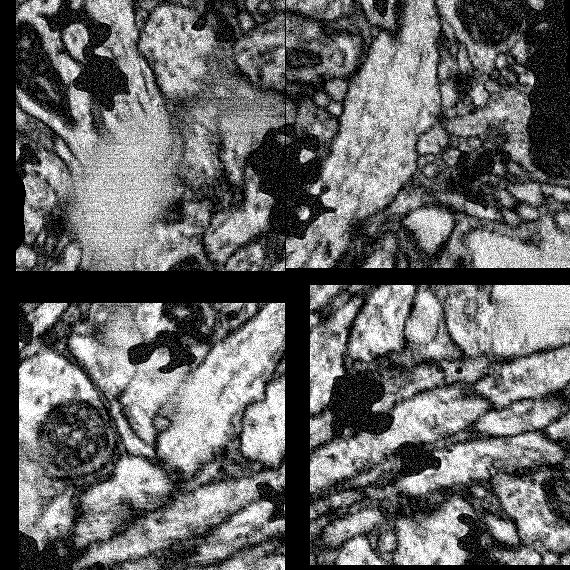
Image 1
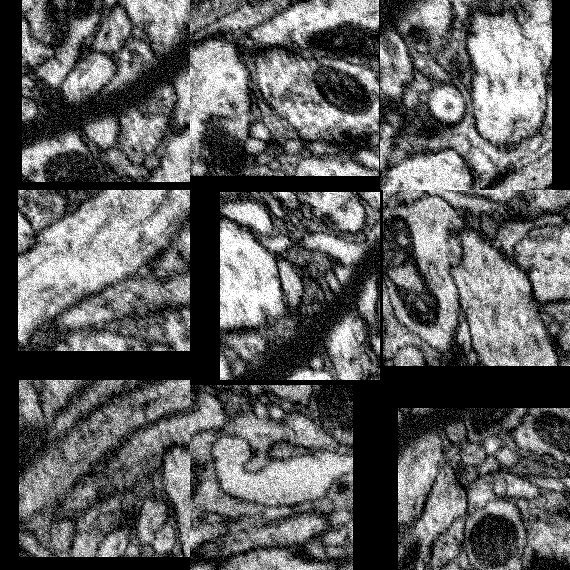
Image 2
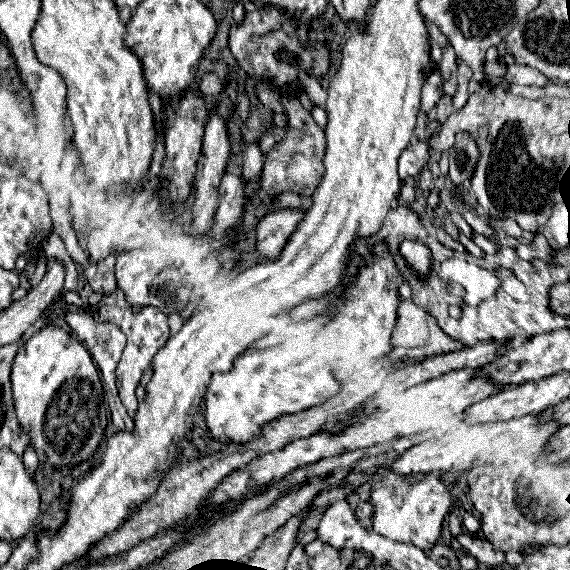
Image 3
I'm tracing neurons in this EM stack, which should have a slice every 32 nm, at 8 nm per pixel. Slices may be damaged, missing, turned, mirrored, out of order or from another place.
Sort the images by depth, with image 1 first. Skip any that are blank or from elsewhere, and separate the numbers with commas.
1, 3, 2

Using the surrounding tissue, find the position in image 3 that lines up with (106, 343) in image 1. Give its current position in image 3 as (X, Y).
(101, 320)

